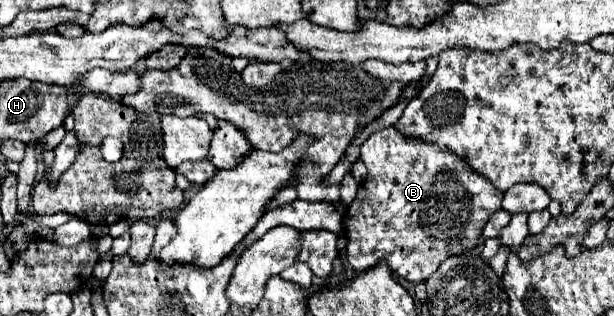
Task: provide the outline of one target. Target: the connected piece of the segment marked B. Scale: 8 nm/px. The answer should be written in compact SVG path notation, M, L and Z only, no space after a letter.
M394 126L374 132L368 142L362 144L360 160L366 164L368 176L360 184L360 192L344 218L344 236L348 238L346 260L356 272L366 272L376 264L386 262L392 272L408 282L426 282L446 258L472 250L478 244L488 218L502 208L504 194L488 186L484 176L476 176L464 160L420 140L408 142L408 138L400 138Z

